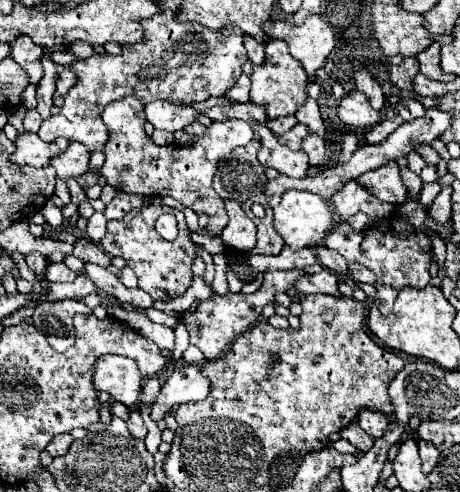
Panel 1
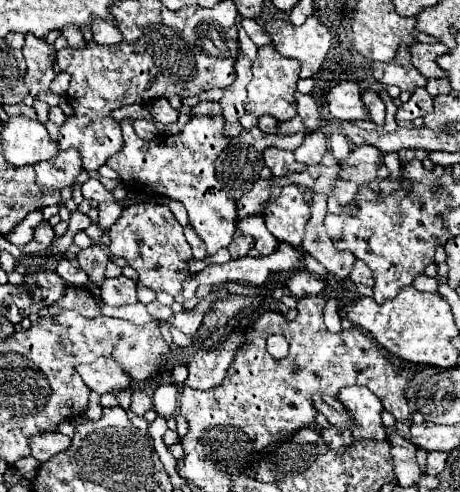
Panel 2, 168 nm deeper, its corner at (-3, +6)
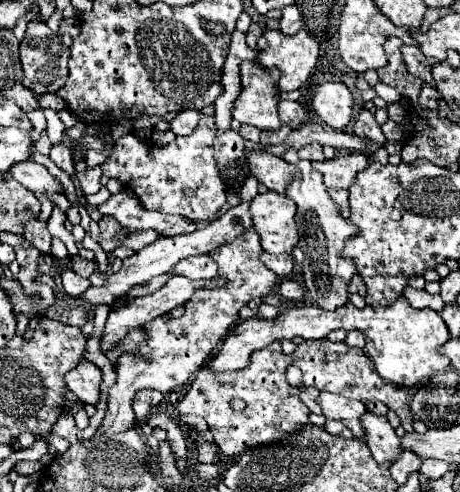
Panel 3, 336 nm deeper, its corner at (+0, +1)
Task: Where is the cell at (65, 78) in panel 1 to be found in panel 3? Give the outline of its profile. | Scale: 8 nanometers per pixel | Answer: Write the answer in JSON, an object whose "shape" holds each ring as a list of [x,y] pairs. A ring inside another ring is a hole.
{"shape":[[[43,94],[43,96],[39,96],[39,108],[51,108],[51,110],[55,110],[55,112],[59,112],[59,110],[65,110],[65,102],[63,102],[63,98],[61,96],[57,96],[57,94]]]}

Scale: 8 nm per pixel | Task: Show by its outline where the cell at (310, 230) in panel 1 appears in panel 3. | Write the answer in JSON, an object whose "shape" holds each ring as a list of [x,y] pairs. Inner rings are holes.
{"shape":[[[263,192],[251,200],[253,228],[259,234],[261,246],[271,254],[291,254],[299,234],[295,226],[295,202],[277,192]]]}

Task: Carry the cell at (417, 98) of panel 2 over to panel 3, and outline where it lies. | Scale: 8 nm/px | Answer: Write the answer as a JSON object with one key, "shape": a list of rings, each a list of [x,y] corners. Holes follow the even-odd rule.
{"shape":[[[423,84],[423,88],[421,88],[421,98],[419,98],[421,108],[427,108],[427,110],[437,110],[439,100],[441,100],[441,94],[439,94],[433,86]]]}

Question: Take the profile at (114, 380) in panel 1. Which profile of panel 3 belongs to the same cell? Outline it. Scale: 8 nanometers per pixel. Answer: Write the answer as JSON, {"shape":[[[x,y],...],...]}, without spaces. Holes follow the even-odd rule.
{"shape":[[[83,360],[79,362],[79,366],[65,374],[65,384],[83,404],[97,404],[101,376],[101,370],[93,362]]]}

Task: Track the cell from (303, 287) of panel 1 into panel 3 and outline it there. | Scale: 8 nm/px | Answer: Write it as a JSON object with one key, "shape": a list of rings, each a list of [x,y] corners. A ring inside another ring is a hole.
{"shape":[[[283,278],[281,284],[279,284],[279,294],[281,294],[285,300],[293,300],[293,302],[297,302],[297,300],[303,298],[305,288],[303,288],[299,282],[291,280],[291,278]]]}

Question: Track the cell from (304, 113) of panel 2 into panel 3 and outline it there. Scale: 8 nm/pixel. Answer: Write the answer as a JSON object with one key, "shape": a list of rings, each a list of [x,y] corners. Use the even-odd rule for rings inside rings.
{"shape":[[[281,100],[277,104],[279,110],[279,118],[283,124],[287,124],[289,128],[297,128],[303,120],[305,120],[305,108],[299,102],[289,102],[289,100]]]}

